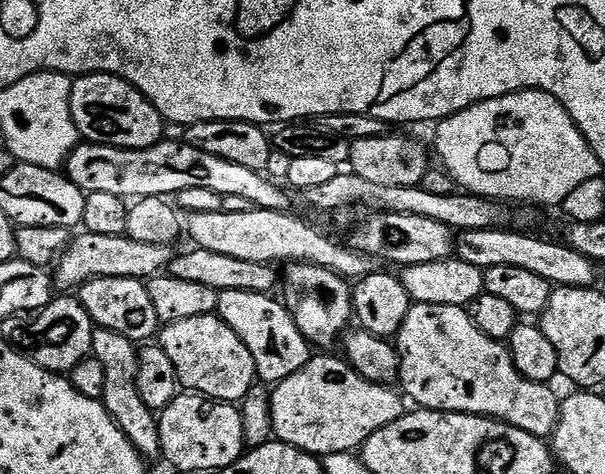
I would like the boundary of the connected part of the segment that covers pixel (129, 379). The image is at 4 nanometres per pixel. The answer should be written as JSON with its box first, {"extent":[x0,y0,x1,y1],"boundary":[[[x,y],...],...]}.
{"extent":[92,327,160,458],"boundary":[[[93,327],[92,356],[102,362],[106,372],[106,390],[102,401],[104,409],[112,415],[112,421],[130,438],[130,442],[140,451],[141,456],[151,458],[160,452],[160,422],[157,413],[142,400],[138,390],[138,351],[137,341],[126,338],[126,334],[117,334],[115,330]]]}

